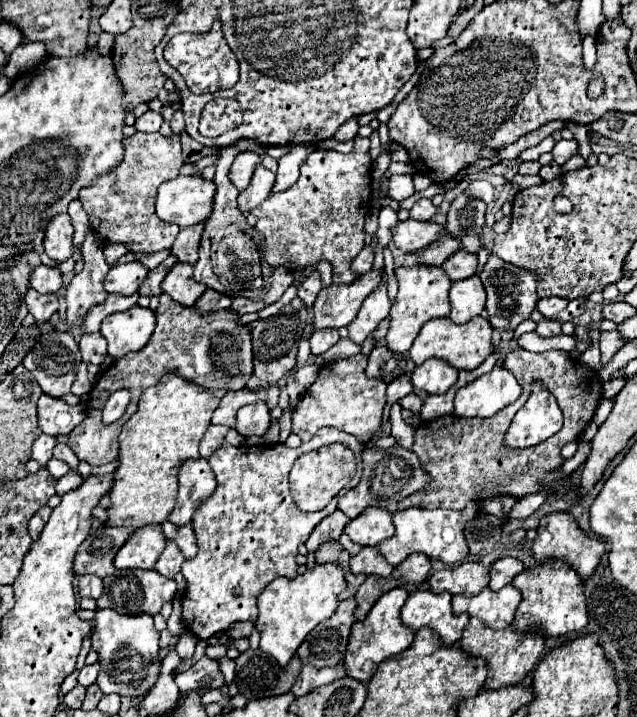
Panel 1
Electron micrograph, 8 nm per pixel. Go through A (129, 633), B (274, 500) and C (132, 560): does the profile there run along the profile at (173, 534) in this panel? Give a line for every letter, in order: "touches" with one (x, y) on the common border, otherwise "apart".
A: apart
B: touches (195, 541)
C: touches (163, 532)

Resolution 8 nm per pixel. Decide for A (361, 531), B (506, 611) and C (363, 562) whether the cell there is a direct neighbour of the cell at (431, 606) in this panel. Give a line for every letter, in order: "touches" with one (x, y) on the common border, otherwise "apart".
A: apart
B: touches (457, 614)
C: apart

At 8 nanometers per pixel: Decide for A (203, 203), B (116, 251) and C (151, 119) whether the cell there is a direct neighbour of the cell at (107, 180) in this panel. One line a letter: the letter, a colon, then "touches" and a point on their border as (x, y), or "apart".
A: touches (155, 202)
B: touches (118, 243)
C: touches (147, 132)

